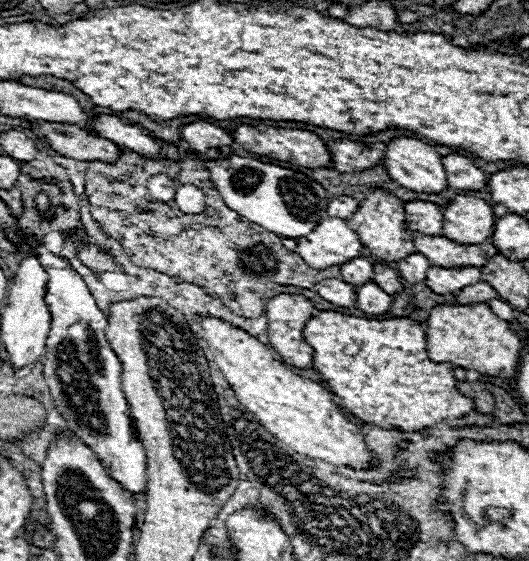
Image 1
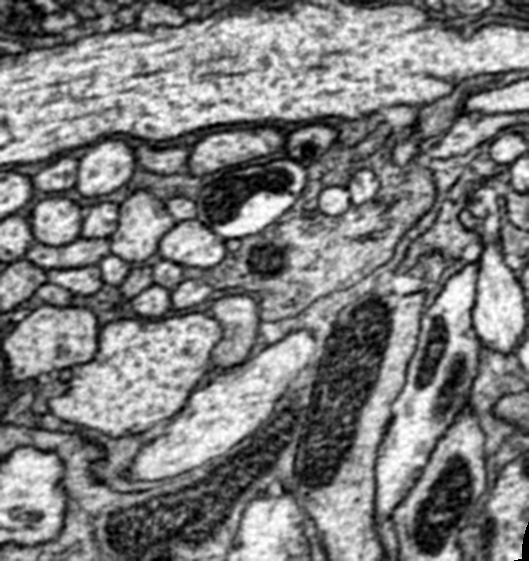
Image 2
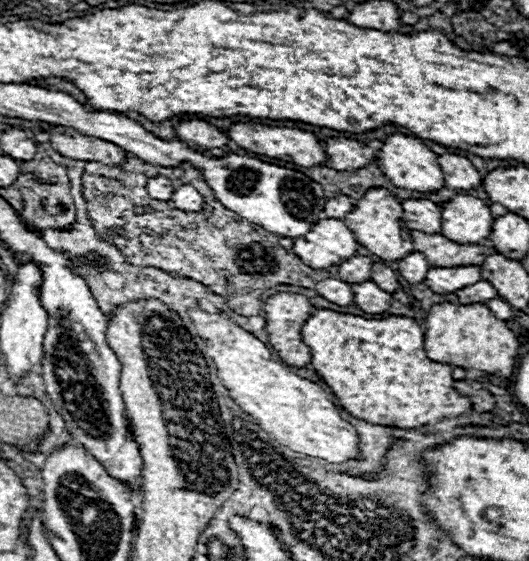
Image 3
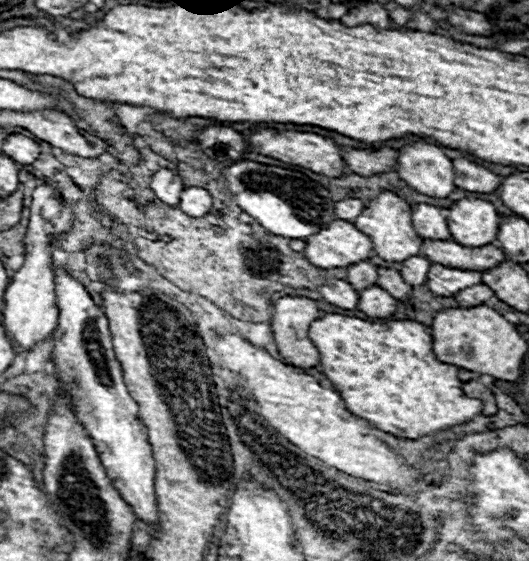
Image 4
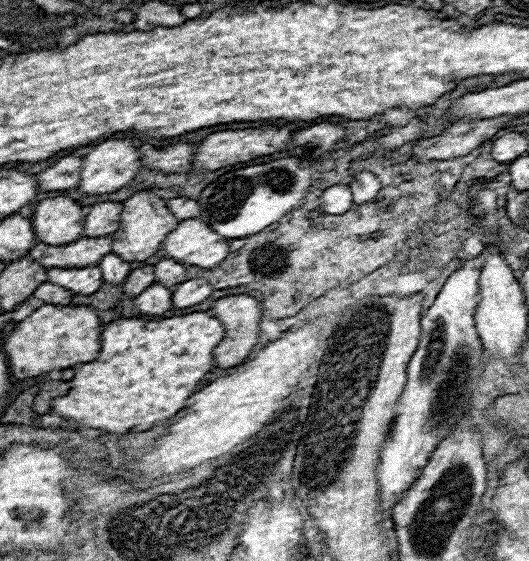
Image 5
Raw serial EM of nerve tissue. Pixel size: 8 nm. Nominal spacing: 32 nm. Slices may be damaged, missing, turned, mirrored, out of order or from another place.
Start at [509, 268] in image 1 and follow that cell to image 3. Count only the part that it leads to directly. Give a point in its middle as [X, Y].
[512, 283]

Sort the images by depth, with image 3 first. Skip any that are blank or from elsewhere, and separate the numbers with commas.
3, 1, 5, 2, 4

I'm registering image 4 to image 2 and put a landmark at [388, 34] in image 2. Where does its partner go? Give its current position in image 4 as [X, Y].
[140, 34]

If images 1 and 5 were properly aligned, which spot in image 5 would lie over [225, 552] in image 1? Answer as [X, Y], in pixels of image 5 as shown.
[303, 552]

